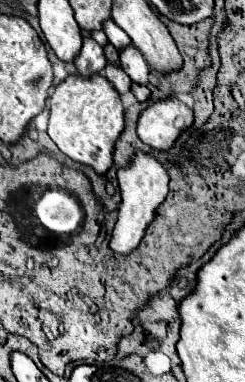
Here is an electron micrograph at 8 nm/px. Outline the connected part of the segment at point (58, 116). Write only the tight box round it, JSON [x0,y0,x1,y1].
[49,73,123,173]

